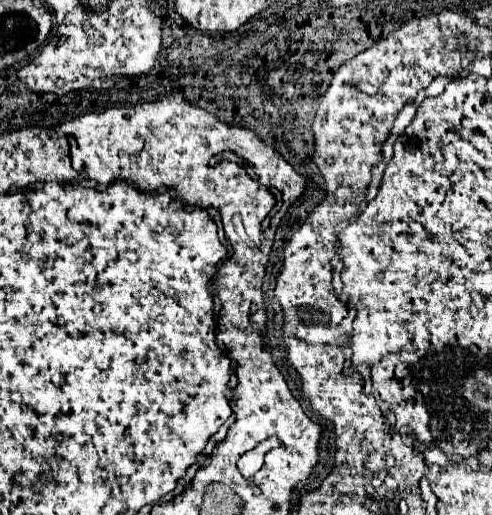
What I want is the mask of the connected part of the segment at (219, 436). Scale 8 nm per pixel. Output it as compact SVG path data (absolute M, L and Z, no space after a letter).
M231 416L218 430L218 432L213 435L206 447L204 448L204 453L211 454L214 447L218 442L221 442L226 437L230 426L234 423L234 416Z

